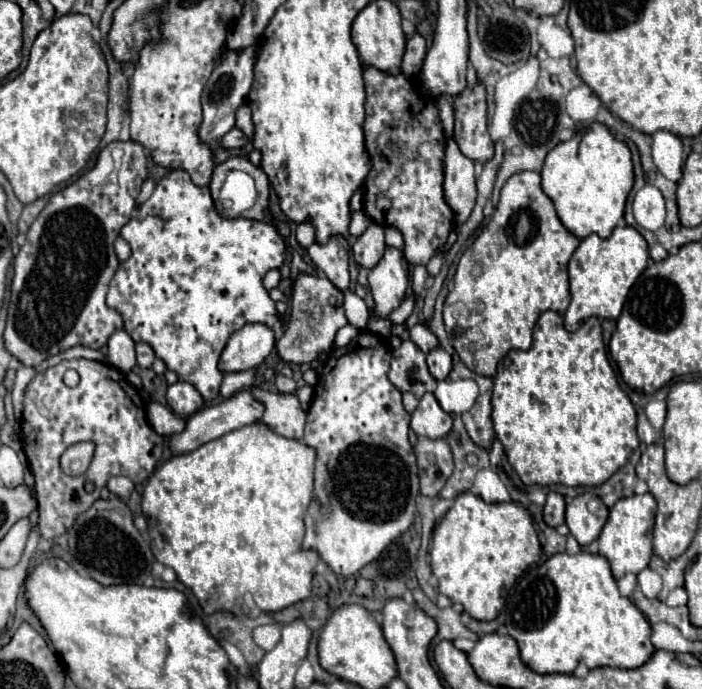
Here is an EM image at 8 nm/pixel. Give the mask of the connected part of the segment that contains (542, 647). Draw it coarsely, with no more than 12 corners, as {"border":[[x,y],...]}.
{"border":[[558,553],[506,599],[536,673],[636,669],[650,623],[604,555]]}

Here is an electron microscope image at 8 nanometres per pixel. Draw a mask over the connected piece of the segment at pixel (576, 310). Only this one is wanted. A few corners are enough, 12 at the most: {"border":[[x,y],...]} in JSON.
{"border":[[634,227],[590,235],[570,257],[566,331],[618,319],[646,269]]}

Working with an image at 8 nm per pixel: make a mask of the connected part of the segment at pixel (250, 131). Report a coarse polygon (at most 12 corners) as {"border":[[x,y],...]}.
{"border":[[248,105],[236,111],[236,127],[248,139],[254,137],[254,123]]}

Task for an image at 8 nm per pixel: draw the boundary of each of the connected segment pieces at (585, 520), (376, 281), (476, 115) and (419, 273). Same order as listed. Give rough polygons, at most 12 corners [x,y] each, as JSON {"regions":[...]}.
{"regions":[[[594,493],[566,505],[566,525],[582,547],[598,539],[608,507]],[[386,247],[368,283],[378,319],[370,333],[390,335],[386,315],[402,303],[410,279],[402,251]],[[482,83],[454,97],[454,141],[462,155],[486,163],[494,143]],[[424,265],[412,271],[412,291],[418,299],[428,271]]]}

